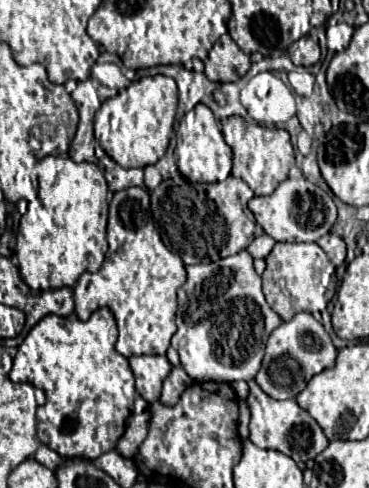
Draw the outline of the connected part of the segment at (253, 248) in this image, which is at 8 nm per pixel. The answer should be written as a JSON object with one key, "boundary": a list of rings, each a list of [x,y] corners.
{"boundary":[[[260,235],[260,237],[256,237],[252,243],[250,243],[250,247],[248,247],[248,253],[254,257],[254,259],[264,259],[264,257],[268,257],[268,253],[272,251],[272,247],[276,245],[276,241],[270,237],[270,235]]]}

